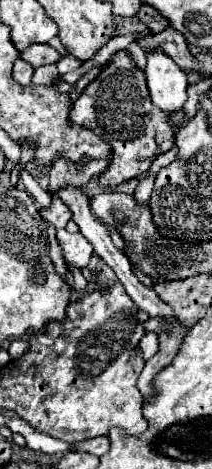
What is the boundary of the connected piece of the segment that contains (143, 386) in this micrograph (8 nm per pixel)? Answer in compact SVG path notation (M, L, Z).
M149 319L143 323L143 327L147 333L155 333L159 337L159 351L145 363L137 379L137 387L141 395L149 397L153 393L153 387L151 387L153 377L173 361L181 341L189 333L189 327L181 325L177 319Z

